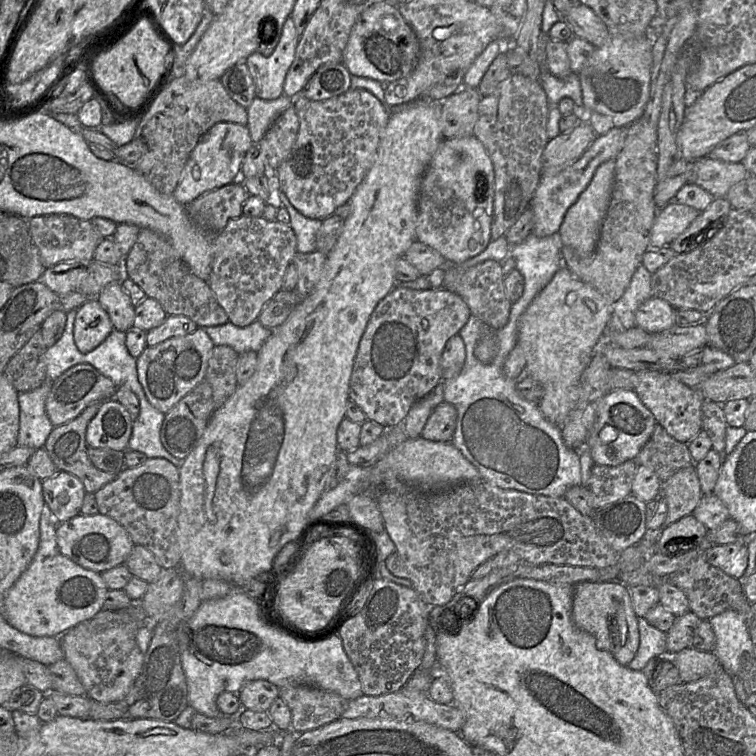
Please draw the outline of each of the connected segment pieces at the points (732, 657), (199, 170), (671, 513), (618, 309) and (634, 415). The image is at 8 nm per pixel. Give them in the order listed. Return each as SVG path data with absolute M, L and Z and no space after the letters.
M726 610L708 619L716 637L711 651L723 670L732 678L740 678L741 655L753 653L753 643L743 617L733 610Z
M218 122L213 125L190 153L173 192L175 199L187 206L202 194L239 180L242 161L252 144L247 125L232 122Z
M695 466L681 468L662 482L661 495L667 504L667 515L663 527L690 515L703 495Z
M639 265L622 296L612 303L612 314L617 316L625 330L636 327L638 307L652 297L651 275L643 265Z
M613 390L605 394L598 403L585 448L588 449L594 464L617 466L637 456L652 435L655 425L653 414L633 390Z

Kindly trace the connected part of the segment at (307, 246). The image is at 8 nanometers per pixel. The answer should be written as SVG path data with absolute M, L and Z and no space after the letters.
M280 189L279 197L282 205L288 210L290 215L289 225L297 238L297 251L300 253L312 253L316 251L316 234L321 228L323 220L311 219L302 215L294 208L285 193Z

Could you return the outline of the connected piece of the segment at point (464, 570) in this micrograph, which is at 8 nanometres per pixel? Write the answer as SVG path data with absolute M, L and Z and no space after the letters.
M401 480L385 481L383 487L378 491L375 497L378 508L384 522L384 528L395 544L395 551L386 559L386 567L395 576L405 578L411 581L412 588L418 593L423 602L429 607L436 607L448 603L455 594L471 578L473 571L488 559L492 559L498 553L504 550L513 550L521 558L522 563L541 565L569 565L589 568L604 568L615 565L620 552L612 549L597 533L590 517L582 515L563 497L549 497L544 495L533 495L517 490L506 490L493 486L483 480L471 480L456 483L454 485L437 490L420 490Z

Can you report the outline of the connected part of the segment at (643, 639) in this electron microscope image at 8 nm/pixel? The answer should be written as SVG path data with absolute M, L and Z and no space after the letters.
M638 617L640 643L633 660L627 665L631 670L641 671L648 661L666 651L666 633L651 625L645 618Z

